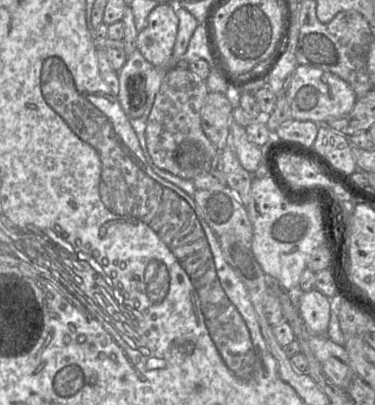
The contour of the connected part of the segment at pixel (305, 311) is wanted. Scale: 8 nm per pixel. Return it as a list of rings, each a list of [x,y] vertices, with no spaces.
[[[315,289],[295,295],[297,309],[308,329],[316,335],[324,335],[331,318],[330,298]]]

